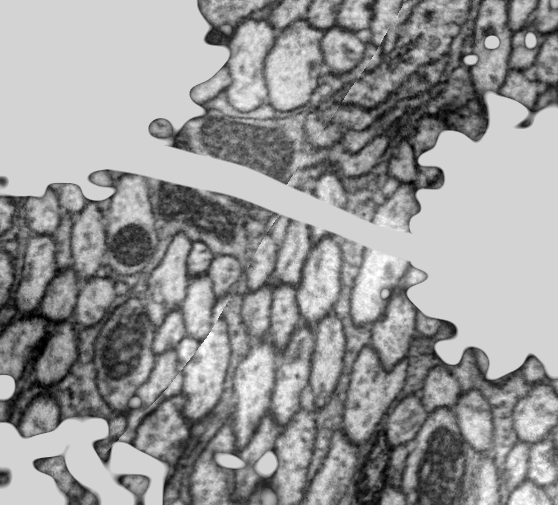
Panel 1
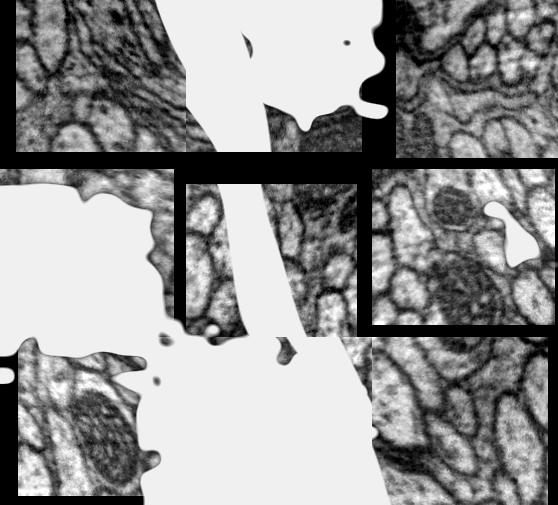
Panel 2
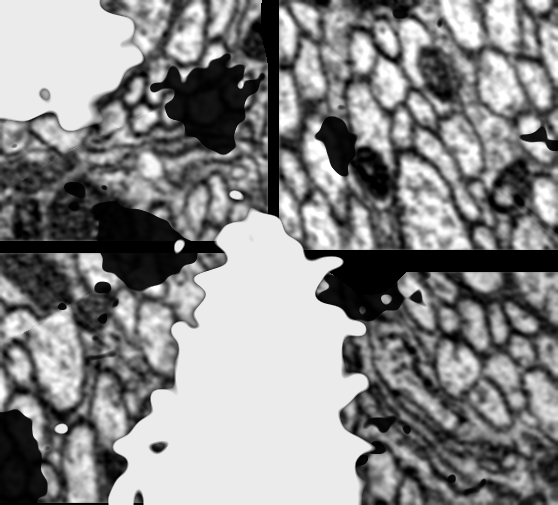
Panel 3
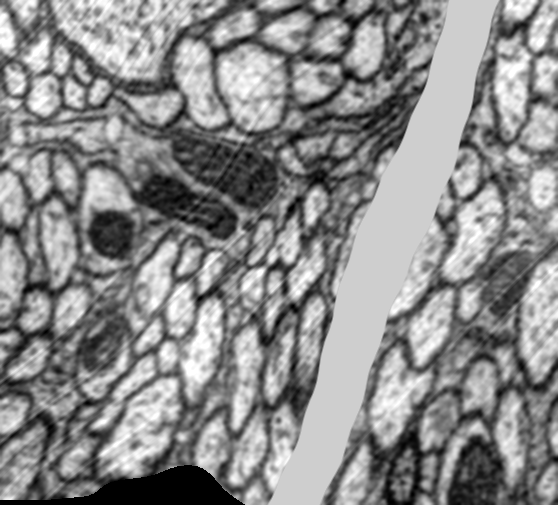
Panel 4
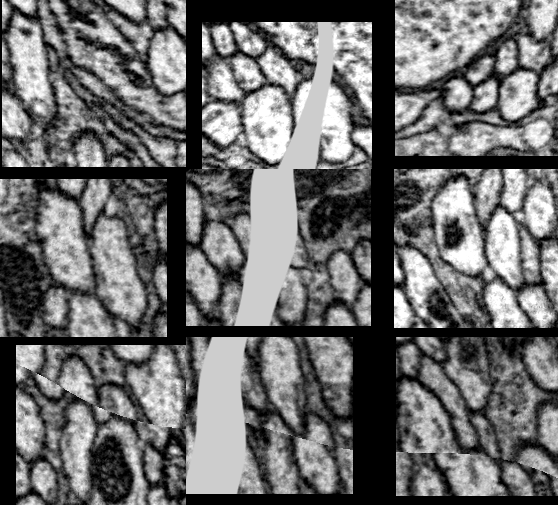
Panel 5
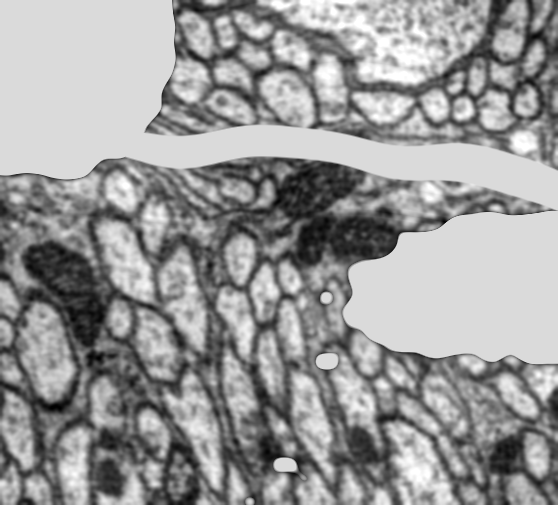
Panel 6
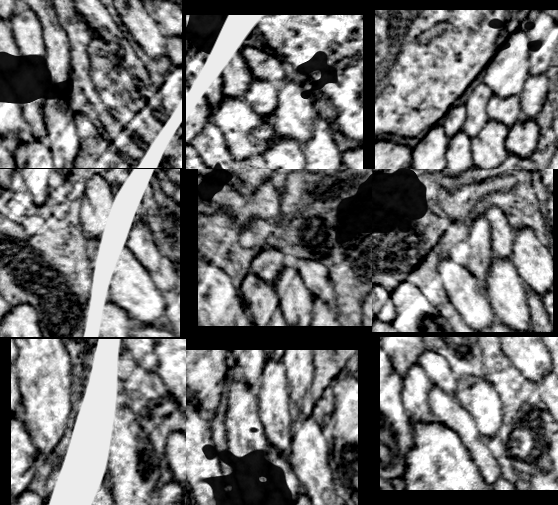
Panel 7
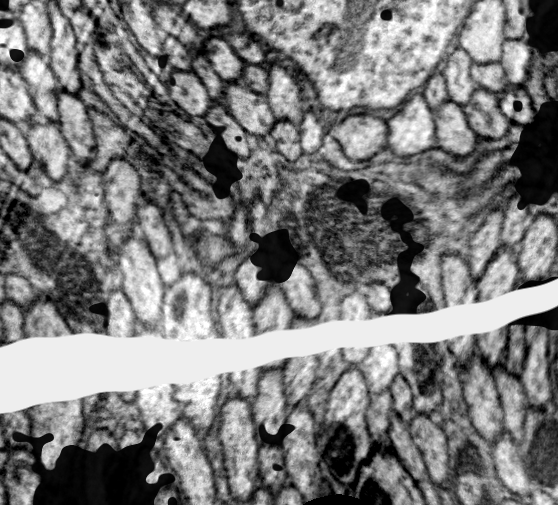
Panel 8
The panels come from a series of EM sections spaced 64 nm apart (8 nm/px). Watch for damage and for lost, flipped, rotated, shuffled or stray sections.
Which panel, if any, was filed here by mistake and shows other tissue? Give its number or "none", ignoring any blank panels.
none

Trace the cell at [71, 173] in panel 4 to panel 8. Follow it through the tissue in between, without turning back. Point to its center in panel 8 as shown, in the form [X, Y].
[484, 246]

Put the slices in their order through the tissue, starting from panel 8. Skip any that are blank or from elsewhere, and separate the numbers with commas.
8, 7, 3, 6, 5, 4, 1, 2

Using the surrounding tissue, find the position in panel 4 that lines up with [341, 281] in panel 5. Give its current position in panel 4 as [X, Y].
[210, 285]

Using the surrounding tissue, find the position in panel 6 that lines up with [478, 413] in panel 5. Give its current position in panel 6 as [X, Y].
[457, 433]

